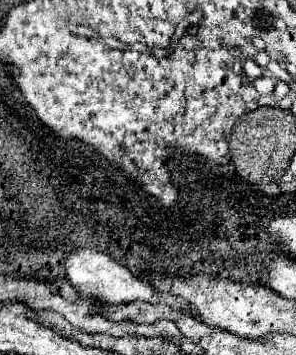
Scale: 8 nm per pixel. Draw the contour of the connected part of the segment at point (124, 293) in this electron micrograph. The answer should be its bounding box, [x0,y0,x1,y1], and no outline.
[63,248,189,312]

